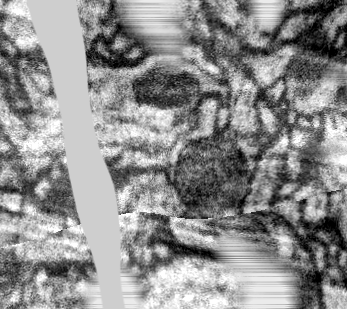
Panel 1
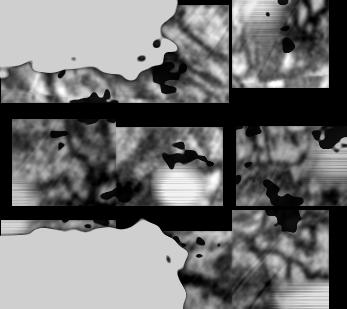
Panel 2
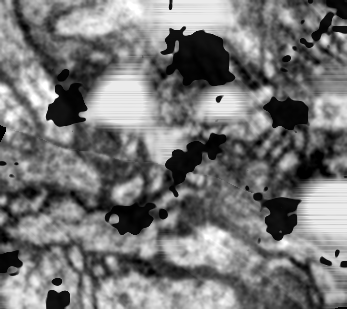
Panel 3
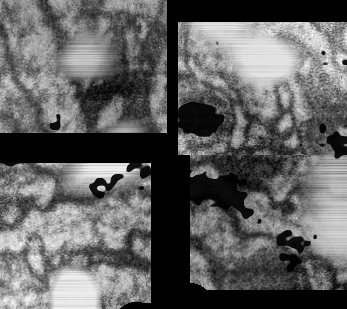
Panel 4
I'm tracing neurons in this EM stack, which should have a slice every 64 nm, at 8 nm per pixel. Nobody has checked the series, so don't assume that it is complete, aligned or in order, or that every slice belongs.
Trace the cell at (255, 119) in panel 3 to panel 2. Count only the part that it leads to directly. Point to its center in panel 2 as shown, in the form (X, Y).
(282, 148)

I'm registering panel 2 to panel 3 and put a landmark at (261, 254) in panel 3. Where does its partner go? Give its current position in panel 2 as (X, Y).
(232, 250)

